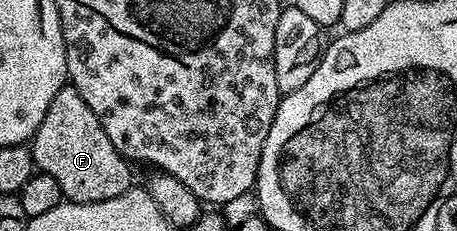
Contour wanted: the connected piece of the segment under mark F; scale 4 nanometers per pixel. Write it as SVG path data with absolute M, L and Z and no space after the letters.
M71 86L61 88L51 106L47 106L47 114L43 114L43 122L39 122L39 130L33 135L31 151L36 171L51 174L59 182L62 197L70 204L119 198L119 194L134 187L130 161L111 146L103 122L83 102L83 94Z

